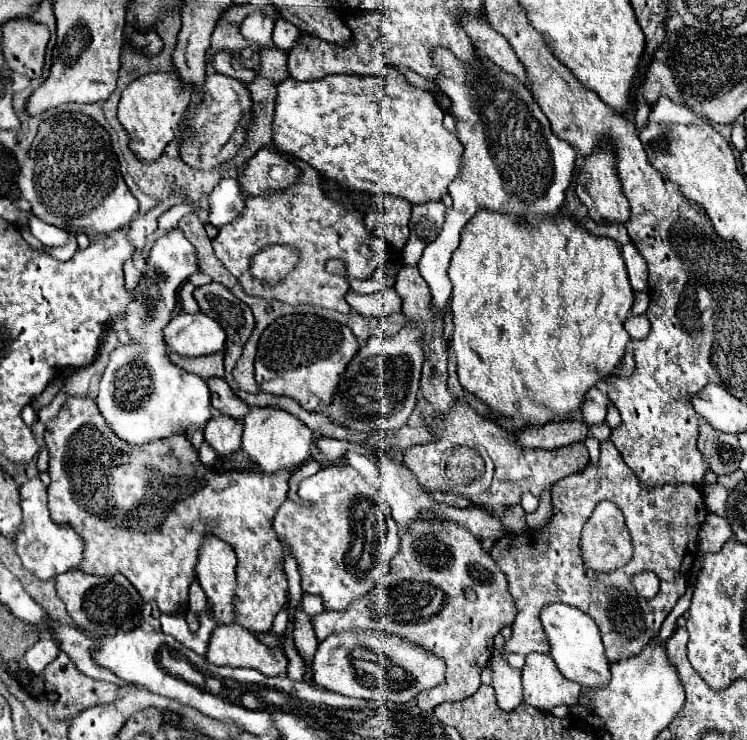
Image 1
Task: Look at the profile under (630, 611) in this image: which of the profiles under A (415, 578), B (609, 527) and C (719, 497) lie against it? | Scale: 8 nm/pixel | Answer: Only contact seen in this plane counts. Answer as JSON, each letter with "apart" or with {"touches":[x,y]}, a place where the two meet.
{"A":{"touches":[506,584]},"B":{"touches":[627,529]},"C":{"touches":[704,501]}}

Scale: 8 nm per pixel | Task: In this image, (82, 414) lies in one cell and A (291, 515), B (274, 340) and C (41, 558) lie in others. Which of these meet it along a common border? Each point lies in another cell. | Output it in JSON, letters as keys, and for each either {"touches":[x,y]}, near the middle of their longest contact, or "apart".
{"A":{"touches":[272,521]},"B":"apart","C":{"touches":[66,524]}}

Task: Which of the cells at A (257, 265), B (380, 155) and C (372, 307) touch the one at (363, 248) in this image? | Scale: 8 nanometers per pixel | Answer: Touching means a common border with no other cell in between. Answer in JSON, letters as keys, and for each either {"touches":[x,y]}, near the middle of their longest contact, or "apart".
{"A":{"touches":[264,247]},"B":{"touches":[308,164]},"C":{"touches":[346,301]}}

